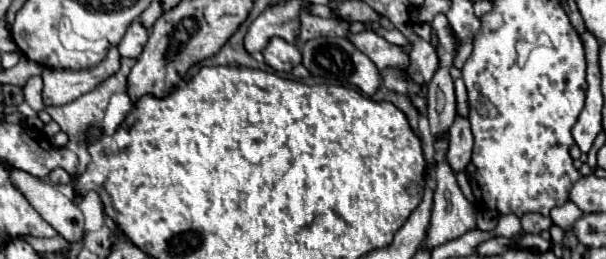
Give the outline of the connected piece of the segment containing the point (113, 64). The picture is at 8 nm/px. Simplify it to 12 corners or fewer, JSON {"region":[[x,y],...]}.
{"region":[[111,47],[93,69],[43,71],[43,103],[65,105],[119,69]]}

